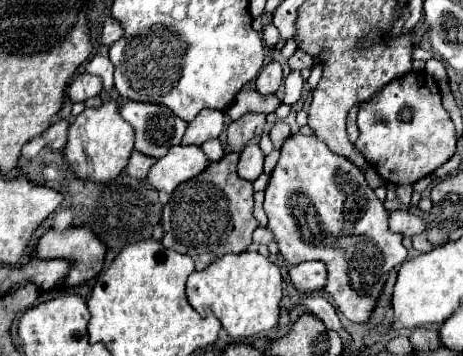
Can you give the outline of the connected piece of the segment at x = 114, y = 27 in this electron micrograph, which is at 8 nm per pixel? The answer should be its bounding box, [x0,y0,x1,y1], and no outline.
[101,17,121,45]

